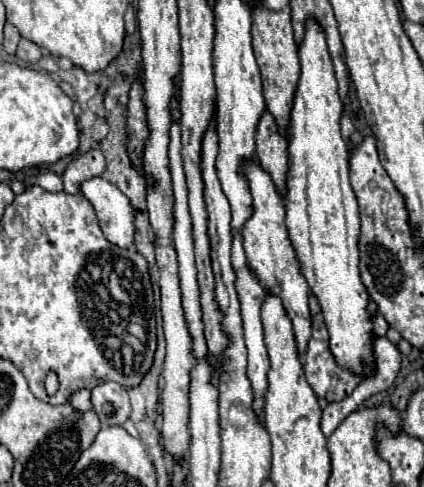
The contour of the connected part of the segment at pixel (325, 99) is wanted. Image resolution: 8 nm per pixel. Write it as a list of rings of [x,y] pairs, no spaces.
[[[308,21],[298,53],[302,73],[288,125],[290,171],[288,193],[284,197],[286,227],[302,265],[302,273],[320,301],[330,333],[332,355],[346,369],[360,373],[362,363],[374,367],[372,317],[366,311],[368,293],[360,281],[358,269],[360,217],[356,195],[348,181],[348,145],[340,137],[340,117],[344,105],[338,97],[338,83],[326,47],[326,37],[316,21]]]

